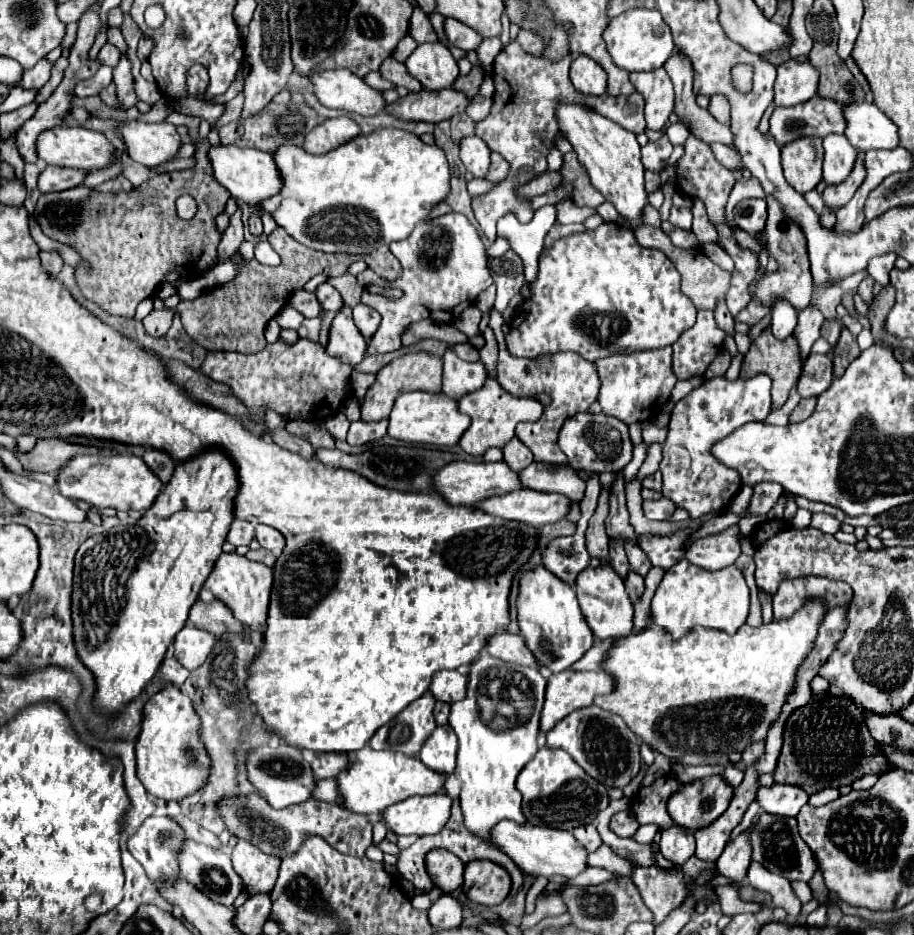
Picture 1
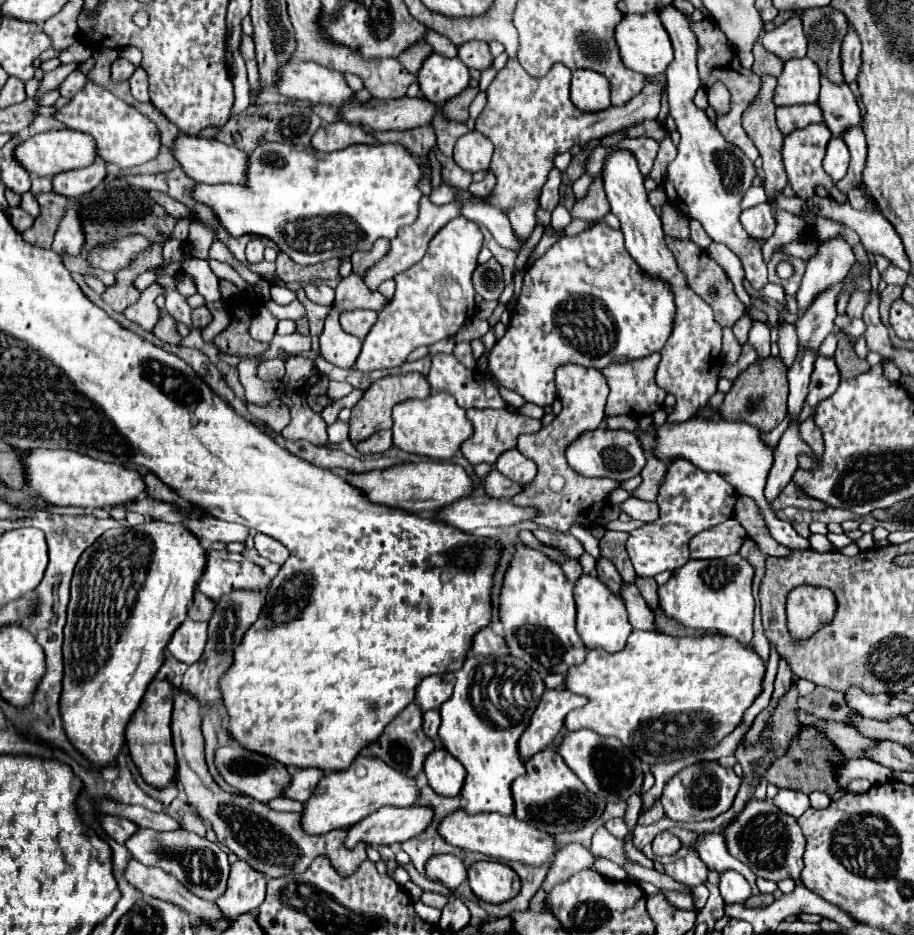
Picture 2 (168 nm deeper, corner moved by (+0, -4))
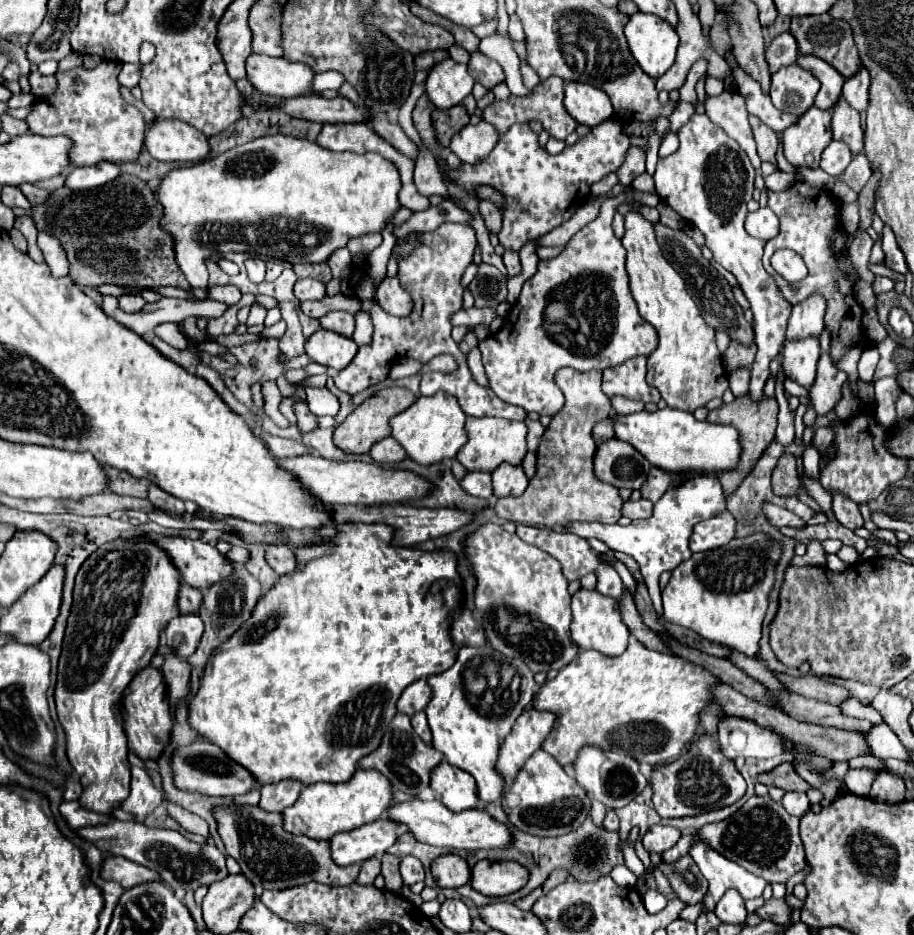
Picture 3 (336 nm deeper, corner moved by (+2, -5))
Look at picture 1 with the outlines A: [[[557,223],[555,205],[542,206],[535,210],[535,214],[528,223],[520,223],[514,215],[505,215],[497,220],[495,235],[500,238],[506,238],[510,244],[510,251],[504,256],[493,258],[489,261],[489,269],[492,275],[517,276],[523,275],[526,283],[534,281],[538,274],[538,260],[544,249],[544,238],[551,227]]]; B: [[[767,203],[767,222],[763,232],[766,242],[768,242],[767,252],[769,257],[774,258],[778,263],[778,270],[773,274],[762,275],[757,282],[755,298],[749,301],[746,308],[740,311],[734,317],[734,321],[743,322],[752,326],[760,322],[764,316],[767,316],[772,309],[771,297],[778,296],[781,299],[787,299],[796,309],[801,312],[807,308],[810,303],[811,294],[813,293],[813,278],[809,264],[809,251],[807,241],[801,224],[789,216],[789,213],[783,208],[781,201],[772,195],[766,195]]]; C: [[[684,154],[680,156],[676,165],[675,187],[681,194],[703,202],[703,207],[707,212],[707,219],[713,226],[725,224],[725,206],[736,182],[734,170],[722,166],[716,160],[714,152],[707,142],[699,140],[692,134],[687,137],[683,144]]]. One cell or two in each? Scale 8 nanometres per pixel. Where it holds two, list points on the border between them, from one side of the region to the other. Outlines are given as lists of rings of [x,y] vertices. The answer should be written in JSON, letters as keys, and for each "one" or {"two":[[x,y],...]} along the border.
{"A":{"two":[[510,251],[521,260],[522,273]]},"B":"one","C":"one"}

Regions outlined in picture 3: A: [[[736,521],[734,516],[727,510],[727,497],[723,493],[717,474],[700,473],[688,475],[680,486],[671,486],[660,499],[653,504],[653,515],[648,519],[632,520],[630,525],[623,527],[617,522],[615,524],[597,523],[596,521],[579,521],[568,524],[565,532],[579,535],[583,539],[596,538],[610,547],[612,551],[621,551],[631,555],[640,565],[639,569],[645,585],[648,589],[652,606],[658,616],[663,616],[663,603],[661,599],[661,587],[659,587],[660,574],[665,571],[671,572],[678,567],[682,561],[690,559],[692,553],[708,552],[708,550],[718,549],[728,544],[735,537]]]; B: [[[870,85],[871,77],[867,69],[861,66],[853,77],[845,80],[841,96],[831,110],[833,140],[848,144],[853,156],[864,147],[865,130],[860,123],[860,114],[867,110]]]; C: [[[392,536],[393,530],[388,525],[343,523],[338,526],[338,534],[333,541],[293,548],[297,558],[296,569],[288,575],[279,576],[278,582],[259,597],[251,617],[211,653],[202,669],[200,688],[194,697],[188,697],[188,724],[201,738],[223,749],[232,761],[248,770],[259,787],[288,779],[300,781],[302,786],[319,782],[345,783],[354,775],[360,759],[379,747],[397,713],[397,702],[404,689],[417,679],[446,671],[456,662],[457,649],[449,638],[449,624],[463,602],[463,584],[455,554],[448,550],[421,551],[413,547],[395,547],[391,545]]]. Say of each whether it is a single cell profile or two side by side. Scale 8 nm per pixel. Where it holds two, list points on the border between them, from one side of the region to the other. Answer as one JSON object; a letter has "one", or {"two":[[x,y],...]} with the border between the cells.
{"A":{"two":[[726,510],[701,520],[692,529],[688,540],[688,547],[692,552]]},"B":{"two":[[841,97],[855,108],[859,114]]},"C":"one"}

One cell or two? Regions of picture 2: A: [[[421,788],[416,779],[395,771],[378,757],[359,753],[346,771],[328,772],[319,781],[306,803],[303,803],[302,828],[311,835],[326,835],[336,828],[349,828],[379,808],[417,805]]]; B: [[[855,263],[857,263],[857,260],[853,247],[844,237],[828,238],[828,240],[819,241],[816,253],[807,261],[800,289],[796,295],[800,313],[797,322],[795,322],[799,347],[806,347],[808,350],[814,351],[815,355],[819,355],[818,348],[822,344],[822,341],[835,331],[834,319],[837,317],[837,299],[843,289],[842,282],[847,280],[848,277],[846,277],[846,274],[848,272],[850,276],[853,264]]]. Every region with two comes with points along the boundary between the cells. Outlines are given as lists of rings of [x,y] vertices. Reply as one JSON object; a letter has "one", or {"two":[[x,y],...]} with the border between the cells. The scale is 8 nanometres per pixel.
{"A":"one","B":{"two":[[841,282],[834,283],[819,293],[800,314]]}}

